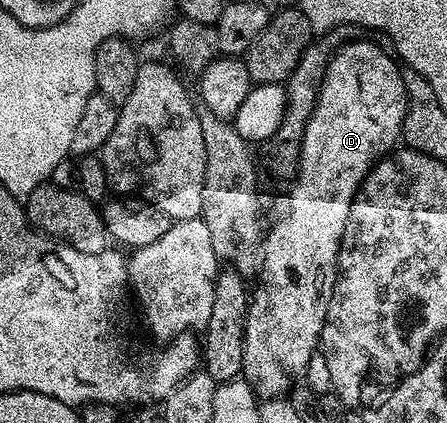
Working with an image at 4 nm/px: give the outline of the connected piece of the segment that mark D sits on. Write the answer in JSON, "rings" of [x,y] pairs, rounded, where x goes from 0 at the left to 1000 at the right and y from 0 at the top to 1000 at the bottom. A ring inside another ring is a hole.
{"rings":[[[781,95],[776,102],[763,106],[745,125],[743,142],[734,149],[734,165],[725,170],[725,189],[707,232],[707,251],[680,303],[680,326],[676,329],[676,348],[671,350],[671,395],[662,402],[658,426],[647,435],[655,437],[647,442],[644,456],[631,459],[617,475],[617,525],[602,541],[597,534],[595,548],[586,560],[586,605],[577,638],[577,667],[582,664],[582,676],[575,683],[566,681],[559,693],[555,752],[548,759],[546,837],[541,839],[541,858],[546,861],[544,898],[555,903],[555,913],[562,915],[564,927],[582,943],[633,941],[655,917],[658,901],[653,901],[653,891],[664,891],[664,896],[678,894],[689,851],[696,849],[700,835],[709,832],[716,811],[716,785],[734,742],[738,697],[752,667],[752,629],[761,603],[761,565],[770,556],[774,518],[783,508],[787,475],[796,468],[796,456],[805,449],[805,437],[814,428],[819,411],[823,411],[828,392],[843,376],[888,350],[904,310],[904,277],[913,267],[913,217],[904,203],[904,175],[897,156],[890,151],[888,137],[870,118],[868,128],[864,118],[848,116],[832,97],[785,97]]]}

